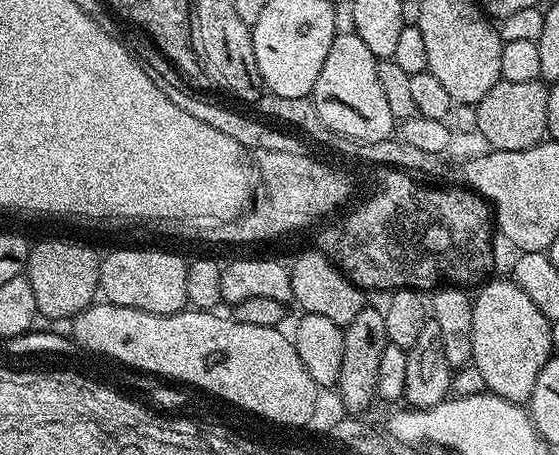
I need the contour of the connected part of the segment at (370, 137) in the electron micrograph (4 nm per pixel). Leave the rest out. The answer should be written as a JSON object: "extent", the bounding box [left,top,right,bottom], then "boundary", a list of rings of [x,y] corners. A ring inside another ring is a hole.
{"extent":[312,31,396,142],"boundary":[[[354,31],[335,35],[332,46],[328,46],[328,58],[320,66],[320,78],[312,99],[320,122],[336,134],[364,142],[380,142],[395,135],[396,121],[392,110],[388,110],[388,101],[384,98],[384,89],[380,87],[378,73],[379,57],[364,46],[364,42]]]}

